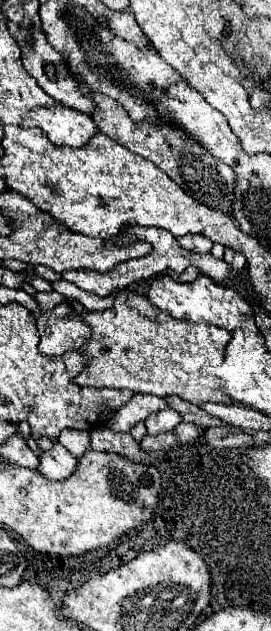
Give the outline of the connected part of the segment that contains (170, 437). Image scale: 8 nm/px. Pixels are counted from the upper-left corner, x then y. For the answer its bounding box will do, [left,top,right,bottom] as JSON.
[142,432,176,452]

